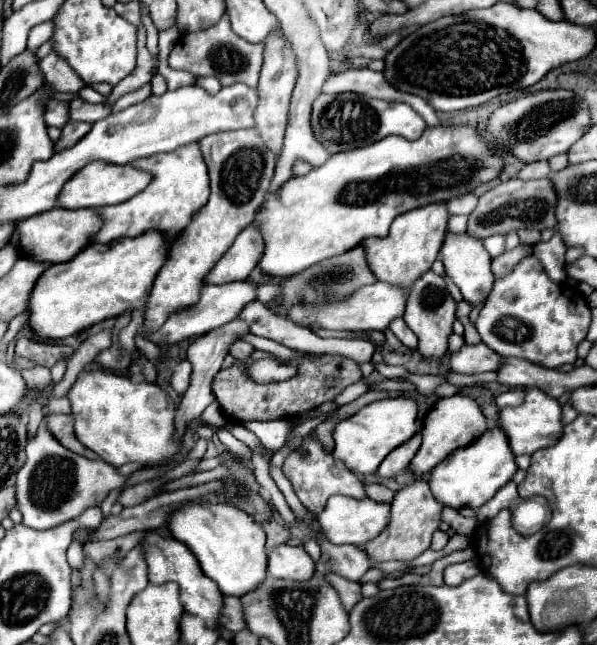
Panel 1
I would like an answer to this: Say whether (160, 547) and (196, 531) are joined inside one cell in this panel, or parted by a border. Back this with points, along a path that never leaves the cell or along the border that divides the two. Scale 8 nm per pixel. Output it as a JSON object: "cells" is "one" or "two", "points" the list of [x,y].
{"cells":"two","points":[[172,537],[185,544],[193,552],[205,576],[208,576],[217,583],[224,597]]}

